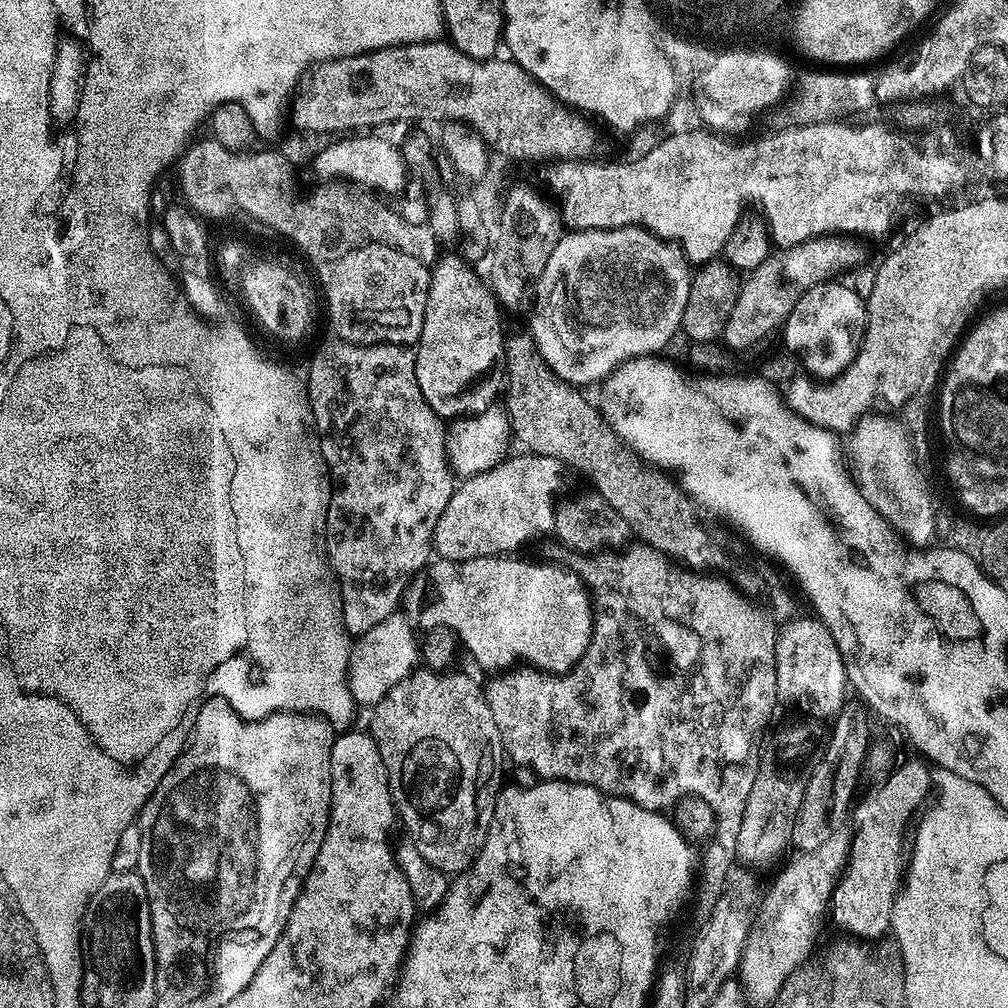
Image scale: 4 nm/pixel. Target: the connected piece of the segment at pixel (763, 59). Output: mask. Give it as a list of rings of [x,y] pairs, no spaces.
[[[748,48],[720,50],[720,60],[700,80],[700,100],[694,104],[694,111],[700,115],[699,123],[717,134],[740,132],[759,112],[774,107],[791,84],[792,68],[776,52],[751,52]]]

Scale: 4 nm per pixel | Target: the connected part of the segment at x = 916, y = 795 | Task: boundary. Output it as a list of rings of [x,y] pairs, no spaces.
[[[915,759],[906,761],[901,768],[893,767],[887,773],[889,776],[873,792],[868,792],[864,797],[862,797],[863,795],[859,797],[854,808],[854,820],[856,816],[857,824],[856,833],[854,831],[851,833],[848,846],[848,863],[845,864],[844,872],[832,892],[830,920],[832,916],[833,922],[840,924],[841,930],[844,931],[841,933],[851,934],[865,942],[875,942],[889,935],[896,893],[900,891],[906,875],[906,840],[904,844],[904,835],[907,832],[909,835],[910,825],[917,813],[921,811],[920,803],[924,799],[926,799],[925,801],[929,799],[928,787],[931,789],[934,784],[934,776],[929,765],[923,759]]]

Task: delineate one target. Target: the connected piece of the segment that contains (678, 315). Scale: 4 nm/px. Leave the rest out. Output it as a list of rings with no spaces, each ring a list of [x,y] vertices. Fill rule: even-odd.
[[[633,226],[630,228],[607,228],[606,230],[568,230],[561,235],[560,241],[554,246],[550,258],[546,258],[546,266],[542,274],[534,282],[534,304],[536,300],[536,332],[531,333],[532,340],[540,357],[546,366],[560,380],[567,384],[585,386],[584,384],[599,385],[619,364],[632,360],[635,356],[650,356],[663,353],[663,348],[675,338],[676,332],[681,331],[684,322],[686,302],[690,298],[690,286],[694,272],[680,245],[661,240],[660,237],[648,231],[647,228]]]

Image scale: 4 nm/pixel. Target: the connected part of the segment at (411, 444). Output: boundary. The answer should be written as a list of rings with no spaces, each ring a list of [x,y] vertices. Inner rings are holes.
[[[335,343],[313,358],[306,383],[314,440],[332,490],[322,525],[322,547],[338,585],[344,631],[355,638],[397,611],[408,581],[429,563],[434,552],[432,535],[454,491],[454,473],[448,465],[445,421],[418,390],[415,351],[403,344]]]

